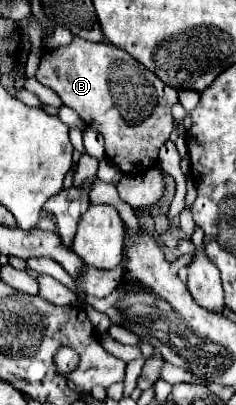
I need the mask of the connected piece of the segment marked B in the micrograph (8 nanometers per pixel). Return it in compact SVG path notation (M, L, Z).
M74 38L72 44L56 48L40 60L36 78L40 84L52 88L68 108L78 112L82 120L92 120L90 126L98 130L106 140L106 158L116 164L124 174L146 172L158 164L158 150L168 140L174 126L170 110L178 102L178 90L164 84L156 74L136 62L128 52L108 42L88 42L82 38Z

